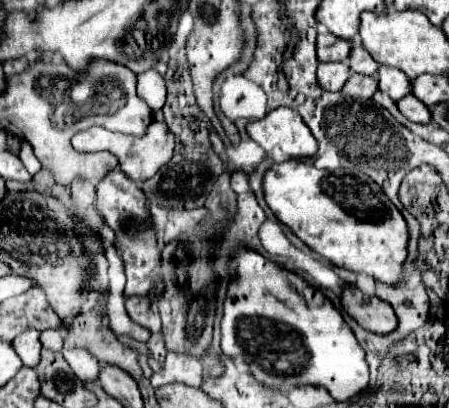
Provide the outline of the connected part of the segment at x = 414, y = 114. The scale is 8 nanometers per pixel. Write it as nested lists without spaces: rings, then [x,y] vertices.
[[[408,96],[408,98],[402,98],[398,102],[398,108],[400,112],[412,120],[412,122],[420,122],[420,124],[430,124],[432,122],[432,112],[428,106],[424,106],[424,102],[420,102],[416,96]]]

